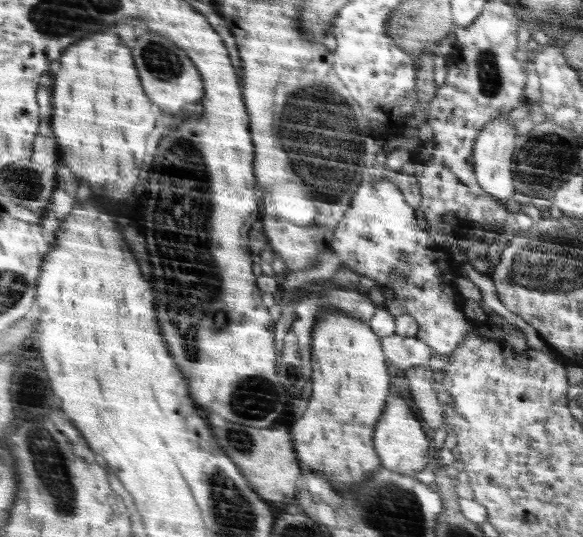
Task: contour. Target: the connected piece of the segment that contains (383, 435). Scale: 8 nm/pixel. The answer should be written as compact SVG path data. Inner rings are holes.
M397 394L394 396L393 400L389 400L389 406L385 406L385 418L381 418L381 426L377 426L375 449L378 456L381 454L380 462L383 467L401 474L415 474L422 471L429 460L429 440L407 402Z

